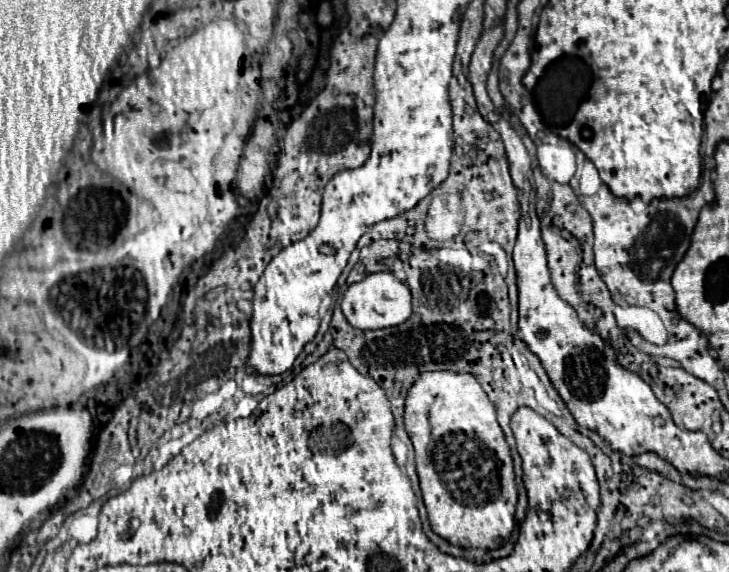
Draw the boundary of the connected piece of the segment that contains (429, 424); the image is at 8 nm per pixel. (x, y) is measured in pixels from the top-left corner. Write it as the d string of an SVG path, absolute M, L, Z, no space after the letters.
M422 372L406 394L404 426L414 444L416 472L432 530L450 544L462 548L488 550L502 546L514 528L518 490L514 482L510 448L496 422L496 408L478 380L468 372Z

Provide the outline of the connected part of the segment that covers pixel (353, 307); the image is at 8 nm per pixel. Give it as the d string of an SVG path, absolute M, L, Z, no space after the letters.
M388 272L368 274L368 278L352 284L346 290L346 294L342 298L342 312L350 325L362 331L398 326L412 314L410 288L406 282L396 280Z

